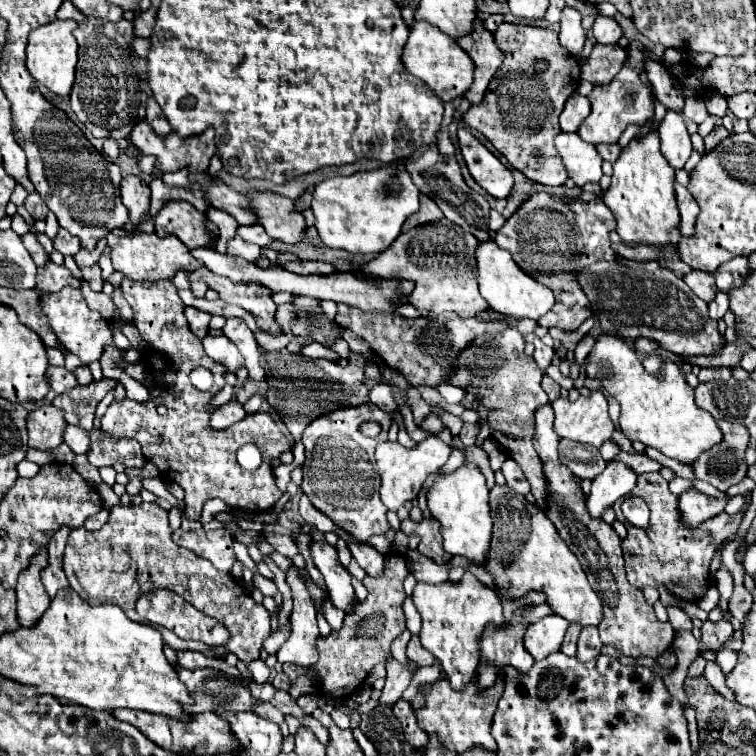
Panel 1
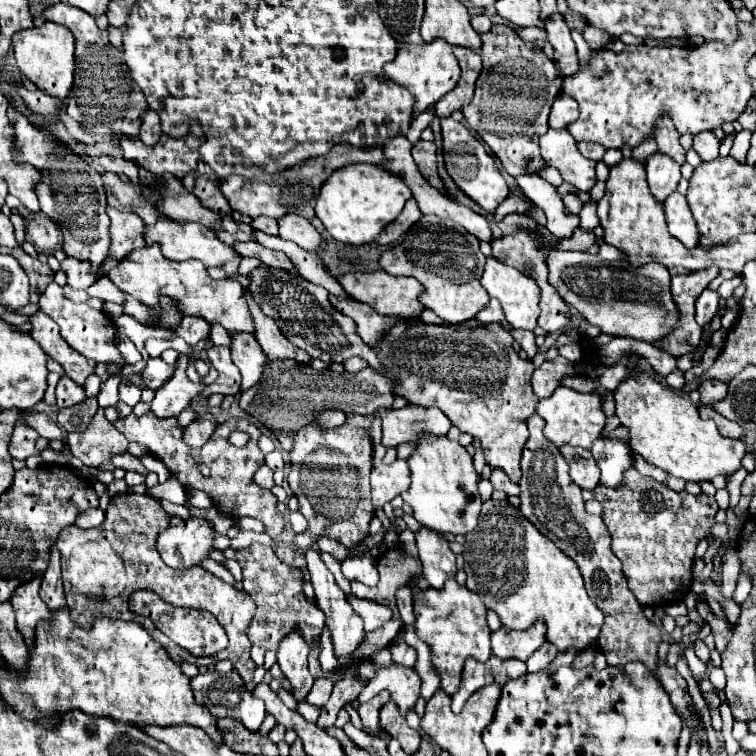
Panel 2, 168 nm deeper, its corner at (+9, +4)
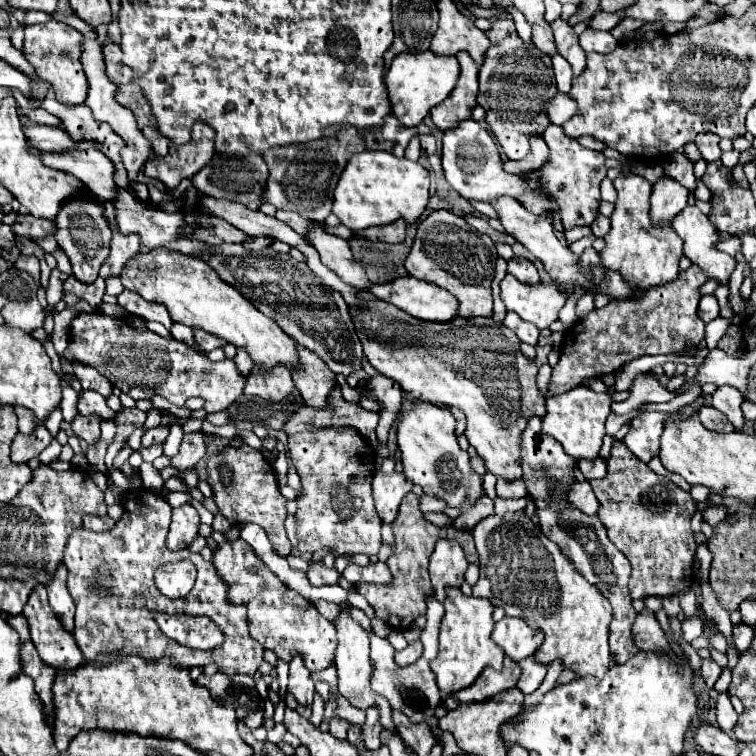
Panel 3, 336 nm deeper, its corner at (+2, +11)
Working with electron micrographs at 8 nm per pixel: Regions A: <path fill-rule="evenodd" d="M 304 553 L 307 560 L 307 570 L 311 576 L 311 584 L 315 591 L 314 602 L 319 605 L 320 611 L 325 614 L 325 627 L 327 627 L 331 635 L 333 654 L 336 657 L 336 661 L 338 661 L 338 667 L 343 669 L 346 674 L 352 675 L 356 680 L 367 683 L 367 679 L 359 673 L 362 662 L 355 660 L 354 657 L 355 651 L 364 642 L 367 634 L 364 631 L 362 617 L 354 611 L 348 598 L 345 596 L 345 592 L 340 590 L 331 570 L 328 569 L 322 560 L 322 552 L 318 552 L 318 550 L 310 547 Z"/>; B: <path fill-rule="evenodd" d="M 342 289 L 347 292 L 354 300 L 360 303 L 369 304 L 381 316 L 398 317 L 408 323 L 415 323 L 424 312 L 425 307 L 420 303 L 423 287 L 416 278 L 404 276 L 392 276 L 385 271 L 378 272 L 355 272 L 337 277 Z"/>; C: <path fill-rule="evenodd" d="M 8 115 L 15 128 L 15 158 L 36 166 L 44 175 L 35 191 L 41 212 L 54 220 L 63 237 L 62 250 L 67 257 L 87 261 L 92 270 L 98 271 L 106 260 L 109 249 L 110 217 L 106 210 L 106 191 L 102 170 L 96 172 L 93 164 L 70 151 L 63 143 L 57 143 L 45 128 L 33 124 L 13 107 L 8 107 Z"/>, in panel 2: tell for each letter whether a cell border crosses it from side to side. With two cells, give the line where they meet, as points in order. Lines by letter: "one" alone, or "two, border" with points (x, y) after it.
A: one
B: one
C: one

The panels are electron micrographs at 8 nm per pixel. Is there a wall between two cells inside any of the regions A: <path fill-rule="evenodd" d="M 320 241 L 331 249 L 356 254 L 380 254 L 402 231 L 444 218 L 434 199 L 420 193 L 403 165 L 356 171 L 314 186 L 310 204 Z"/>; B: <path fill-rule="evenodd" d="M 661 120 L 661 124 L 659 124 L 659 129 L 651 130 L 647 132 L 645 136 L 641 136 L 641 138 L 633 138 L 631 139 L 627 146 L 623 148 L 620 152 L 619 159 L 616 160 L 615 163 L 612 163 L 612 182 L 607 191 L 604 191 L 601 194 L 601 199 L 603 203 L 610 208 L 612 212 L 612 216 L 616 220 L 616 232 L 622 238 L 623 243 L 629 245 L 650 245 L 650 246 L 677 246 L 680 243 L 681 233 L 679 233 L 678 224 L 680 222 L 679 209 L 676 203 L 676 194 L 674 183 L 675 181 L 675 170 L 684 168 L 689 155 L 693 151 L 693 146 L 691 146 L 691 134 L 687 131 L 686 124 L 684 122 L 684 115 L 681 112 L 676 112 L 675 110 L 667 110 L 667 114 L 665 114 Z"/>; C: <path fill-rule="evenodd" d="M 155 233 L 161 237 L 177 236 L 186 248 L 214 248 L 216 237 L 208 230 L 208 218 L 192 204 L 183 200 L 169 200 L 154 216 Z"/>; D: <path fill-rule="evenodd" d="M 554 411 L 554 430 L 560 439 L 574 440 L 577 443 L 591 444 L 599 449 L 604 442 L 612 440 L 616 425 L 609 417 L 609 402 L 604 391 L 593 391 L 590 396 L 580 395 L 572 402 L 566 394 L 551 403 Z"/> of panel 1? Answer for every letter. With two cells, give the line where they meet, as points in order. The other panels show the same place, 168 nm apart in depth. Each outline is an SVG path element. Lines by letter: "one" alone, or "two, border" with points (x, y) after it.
A: two, border (420, 193), (419, 206), (402, 224), (402, 230)
B: two, border (658, 131), (660, 152), (675, 169)
C: one
D: one

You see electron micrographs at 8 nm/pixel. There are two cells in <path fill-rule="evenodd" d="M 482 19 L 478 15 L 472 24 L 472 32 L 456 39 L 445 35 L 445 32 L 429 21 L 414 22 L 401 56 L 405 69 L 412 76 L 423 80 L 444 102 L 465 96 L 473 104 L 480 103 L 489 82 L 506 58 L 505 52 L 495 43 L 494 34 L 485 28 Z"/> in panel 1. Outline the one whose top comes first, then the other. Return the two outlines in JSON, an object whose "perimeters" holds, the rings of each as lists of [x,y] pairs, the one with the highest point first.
{"perimeters":[[[[478,15],[472,24],[472,32],[456,38],[459,45],[474,62],[474,82],[465,97],[473,104],[483,100],[489,82],[498,72],[502,60],[506,58],[505,52],[498,48],[494,34],[485,28],[483,17]]],[[[416,21],[410,27],[410,34],[403,47],[401,60],[412,76],[423,80],[444,102],[463,97],[474,82],[473,59],[457,45],[456,39],[445,35],[445,32],[429,21]]]]}

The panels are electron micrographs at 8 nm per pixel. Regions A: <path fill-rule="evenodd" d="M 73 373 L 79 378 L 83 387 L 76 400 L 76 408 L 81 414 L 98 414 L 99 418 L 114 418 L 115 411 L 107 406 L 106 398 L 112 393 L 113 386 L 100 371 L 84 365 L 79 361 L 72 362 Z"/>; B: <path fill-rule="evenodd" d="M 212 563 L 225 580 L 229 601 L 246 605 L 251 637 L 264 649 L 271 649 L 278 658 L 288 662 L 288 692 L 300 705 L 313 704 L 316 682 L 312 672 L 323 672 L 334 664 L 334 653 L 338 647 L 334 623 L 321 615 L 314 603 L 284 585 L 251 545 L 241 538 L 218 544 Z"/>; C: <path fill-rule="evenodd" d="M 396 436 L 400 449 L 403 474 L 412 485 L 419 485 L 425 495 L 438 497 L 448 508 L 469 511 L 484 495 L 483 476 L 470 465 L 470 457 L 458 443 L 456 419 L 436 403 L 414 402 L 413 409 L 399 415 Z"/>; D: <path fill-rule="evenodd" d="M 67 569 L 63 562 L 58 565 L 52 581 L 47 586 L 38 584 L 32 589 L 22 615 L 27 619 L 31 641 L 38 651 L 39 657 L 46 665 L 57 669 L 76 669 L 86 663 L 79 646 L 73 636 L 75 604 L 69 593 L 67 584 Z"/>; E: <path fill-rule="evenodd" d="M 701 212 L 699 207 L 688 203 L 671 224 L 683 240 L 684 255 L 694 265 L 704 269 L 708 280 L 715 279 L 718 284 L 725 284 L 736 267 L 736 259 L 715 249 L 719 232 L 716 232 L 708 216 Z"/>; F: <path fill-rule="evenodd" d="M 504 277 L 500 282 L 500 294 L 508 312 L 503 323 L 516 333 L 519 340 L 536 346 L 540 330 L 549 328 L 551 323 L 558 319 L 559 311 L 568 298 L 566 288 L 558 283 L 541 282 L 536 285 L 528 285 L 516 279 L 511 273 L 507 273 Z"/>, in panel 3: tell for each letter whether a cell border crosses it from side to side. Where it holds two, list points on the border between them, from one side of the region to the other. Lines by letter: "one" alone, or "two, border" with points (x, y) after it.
A: two, border (83, 389), (95, 390), (105, 398)
B: two, border (287, 661), (298, 653), (312, 671)
C: one
D: two, border (46, 586), (48, 605), (62, 624), (71, 630)
E: one
F: two, border (508, 311), (513, 311), (521, 318), (532, 323), (539, 330)

